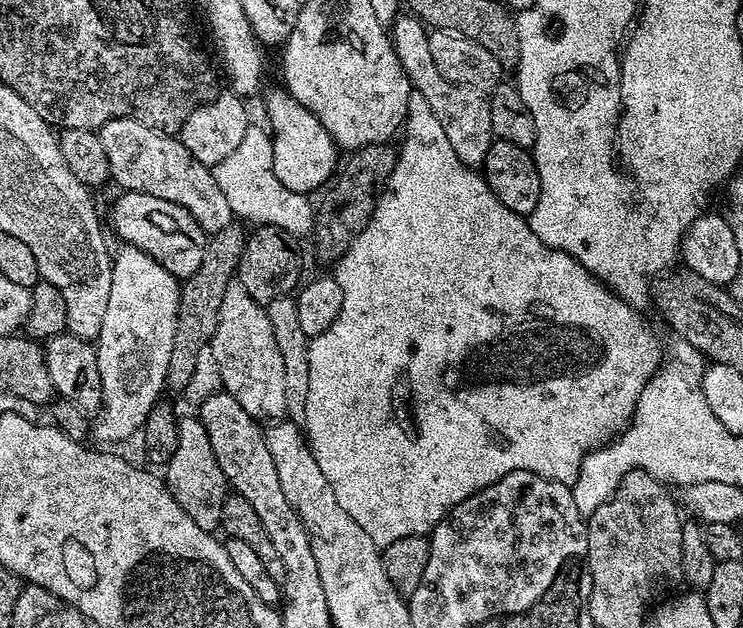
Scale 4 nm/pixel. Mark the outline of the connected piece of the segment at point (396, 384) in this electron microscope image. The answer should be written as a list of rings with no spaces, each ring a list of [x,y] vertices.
[[[415,90],[410,94],[403,136],[404,141],[398,144],[396,165],[379,193],[370,222],[335,265],[334,275],[338,286],[342,286],[342,310],[338,310],[338,318],[334,318],[330,330],[308,341],[310,394],[306,394],[306,418],[302,425],[308,446],[322,474],[326,474],[326,482],[334,489],[342,510],[346,510],[378,546],[411,535],[427,537],[458,502],[511,472],[533,472],[571,486],[578,478],[585,456],[632,423],[642,390],[662,364],[660,340],[655,330],[640,317],[641,313],[591,276],[573,256],[542,242],[525,217],[502,206],[483,175],[475,168],[467,168],[462,158],[454,154],[445,138],[446,130],[442,130],[434,118],[434,110],[430,110],[430,102]]]

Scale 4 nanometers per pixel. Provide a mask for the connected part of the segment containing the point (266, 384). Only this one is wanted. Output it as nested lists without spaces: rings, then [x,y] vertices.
[[[238,282],[226,286],[226,295],[222,297],[222,310],[218,310],[218,326],[212,335],[210,347],[214,362],[218,362],[218,370],[222,374],[223,391],[229,392],[242,405],[242,410],[246,410],[246,414],[250,414],[257,422],[275,422],[285,415],[286,389],[282,354],[278,350],[278,341],[274,339],[274,330],[270,327],[265,305],[250,298],[250,294],[246,294],[246,286]]]

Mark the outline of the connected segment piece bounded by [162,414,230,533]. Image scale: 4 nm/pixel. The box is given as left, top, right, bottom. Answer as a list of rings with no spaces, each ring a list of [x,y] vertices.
[[[181,415],[177,419],[177,449],[169,457],[162,472],[162,479],[167,484],[174,502],[190,514],[202,530],[215,533],[220,528],[222,506],[230,495],[230,485],[226,474],[222,474],[222,466],[218,466],[218,458],[214,458],[214,449],[210,447],[210,438],[206,438],[206,426],[202,426],[199,415]]]

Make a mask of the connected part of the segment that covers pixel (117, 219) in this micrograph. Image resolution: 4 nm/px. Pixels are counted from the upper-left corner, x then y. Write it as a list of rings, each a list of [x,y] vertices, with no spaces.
[[[121,191],[119,195],[112,204],[112,228],[124,239],[123,243],[150,254],[150,258],[157,260],[177,281],[190,278],[190,274],[194,274],[194,270],[198,270],[198,265],[202,263],[202,254],[208,245],[208,236],[202,226],[198,226],[194,214],[174,202],[166,202],[166,198],[154,198],[154,194]]]

